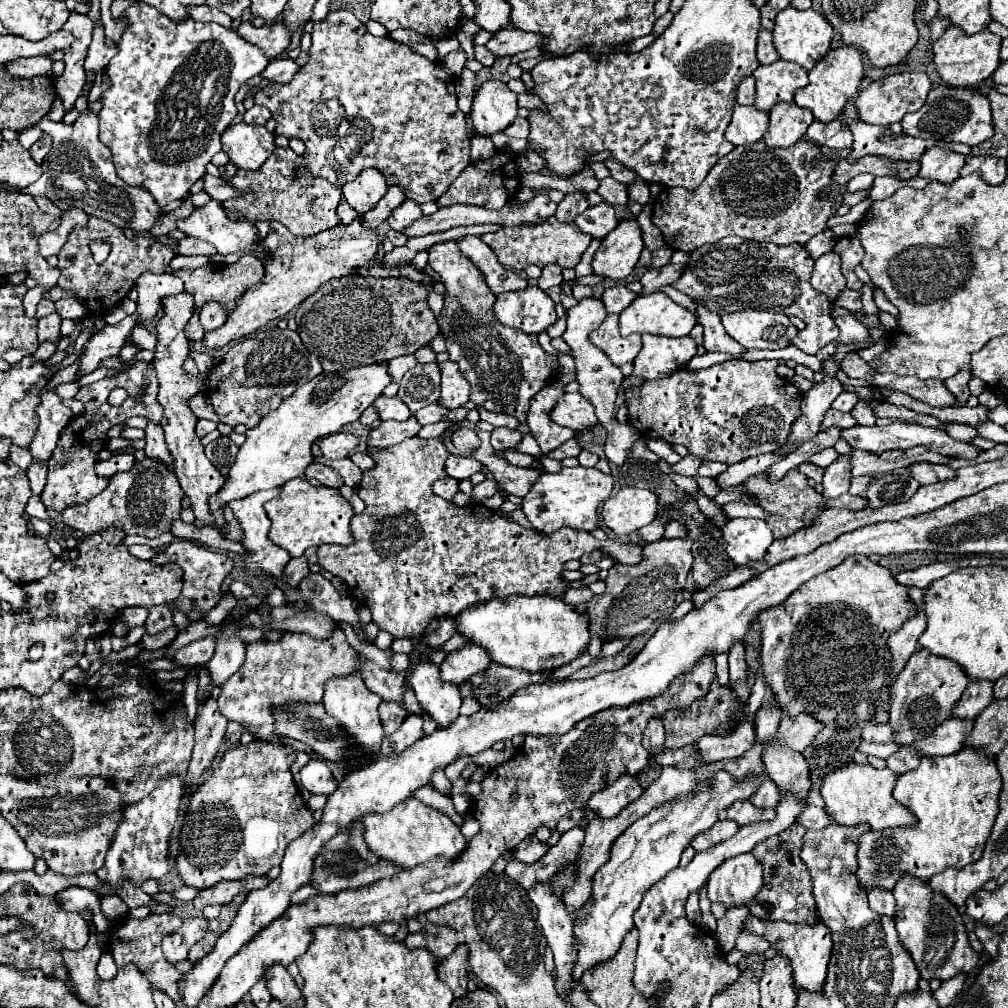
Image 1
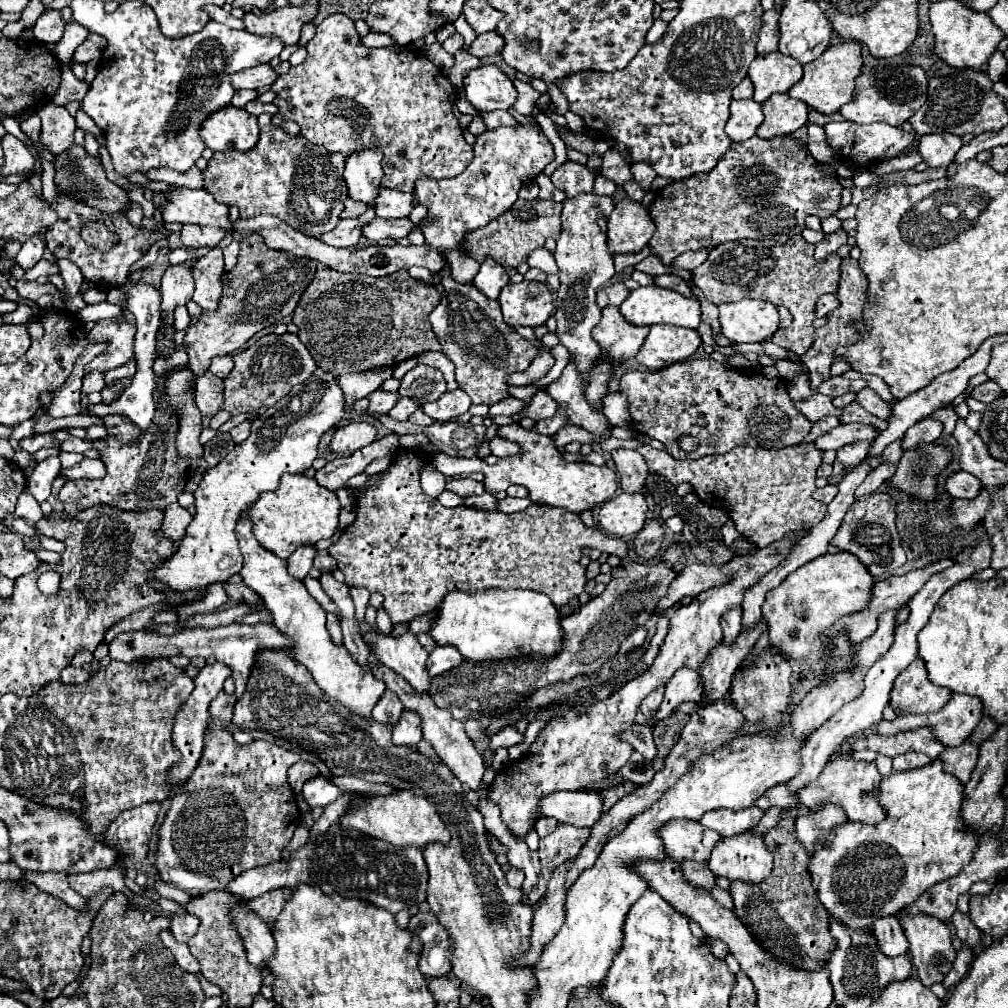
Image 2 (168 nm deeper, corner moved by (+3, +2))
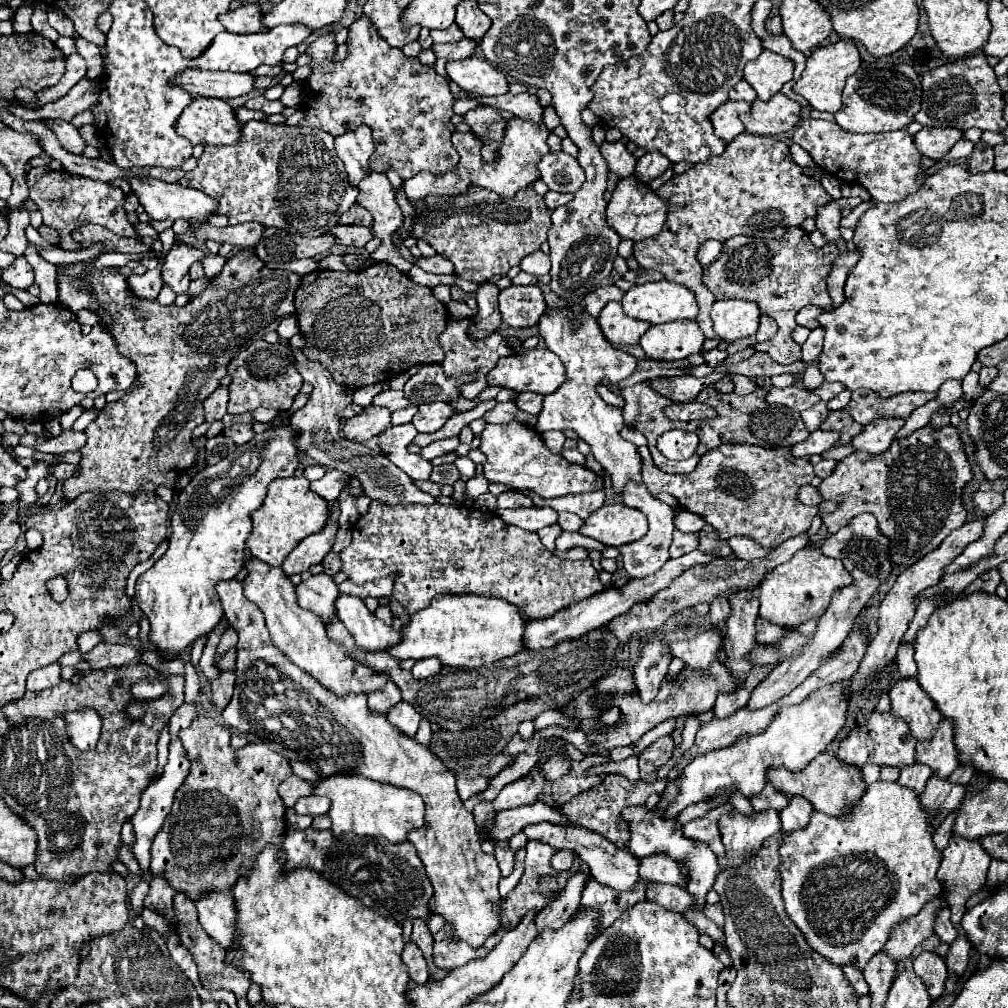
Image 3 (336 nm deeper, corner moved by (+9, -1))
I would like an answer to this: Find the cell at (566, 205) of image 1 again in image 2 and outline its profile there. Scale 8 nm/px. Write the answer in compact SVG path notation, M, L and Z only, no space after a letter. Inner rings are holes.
M572 160L558 166L550 178L552 178L552 184L566 194L568 200L576 198L582 192L586 194L592 192L592 184L594 184L594 174L586 170L586 166Z

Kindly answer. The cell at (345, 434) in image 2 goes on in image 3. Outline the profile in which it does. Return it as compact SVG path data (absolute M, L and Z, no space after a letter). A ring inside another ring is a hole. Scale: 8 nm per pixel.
M368 405L368 407L364 407L362 413L358 413L356 417L346 421L344 437L350 441L356 441L356 443L364 443L390 427L390 415L392 415L390 409L384 409L378 405Z

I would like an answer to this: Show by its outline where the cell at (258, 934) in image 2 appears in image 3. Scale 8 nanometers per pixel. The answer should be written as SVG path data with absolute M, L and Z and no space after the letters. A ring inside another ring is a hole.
M206 893L196 901L198 921L202 929L214 937L222 947L228 947L234 939L236 909L230 893Z

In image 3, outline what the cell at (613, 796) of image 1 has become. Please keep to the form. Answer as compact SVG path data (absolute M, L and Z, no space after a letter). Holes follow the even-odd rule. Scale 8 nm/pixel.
M534 801L528 805L520 805L516 809L498 811L496 821L492 821L492 829L480 831L480 841L508 841L512 835L520 833L526 825L550 821L556 825L568 825L568 817L564 817L560 811L552 809L550 805L542 801Z

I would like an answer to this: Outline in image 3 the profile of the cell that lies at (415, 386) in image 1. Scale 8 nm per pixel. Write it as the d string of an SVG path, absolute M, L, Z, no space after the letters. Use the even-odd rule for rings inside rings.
M440 363L422 365L416 375L408 379L404 385L404 393L414 405L434 403L434 401L454 401L460 397L460 385L452 381L452 377L444 375Z

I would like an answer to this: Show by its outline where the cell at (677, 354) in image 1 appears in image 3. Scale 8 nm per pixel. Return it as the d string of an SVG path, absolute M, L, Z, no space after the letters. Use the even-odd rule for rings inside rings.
M672 321L656 327L652 325L640 339L640 347L652 359L676 361L700 353L704 339L696 321Z

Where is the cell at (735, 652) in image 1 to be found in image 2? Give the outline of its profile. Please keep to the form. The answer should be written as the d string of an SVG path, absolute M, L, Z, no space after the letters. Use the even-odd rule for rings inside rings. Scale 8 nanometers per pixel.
M734 606L734 608L730 608L724 614L724 618L722 618L722 630L724 630L724 642L726 644L734 644L734 640L742 632L740 618L742 618L742 606Z

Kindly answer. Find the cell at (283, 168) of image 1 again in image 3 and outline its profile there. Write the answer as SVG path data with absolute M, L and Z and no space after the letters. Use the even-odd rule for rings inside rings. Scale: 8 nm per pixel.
M248 121L242 125L242 137L236 145L208 145L198 159L198 167L188 171L180 185L198 189L218 201L216 213L226 215L230 225L256 221L264 227L278 227L288 233L318 237L328 233L340 215L356 201L358 187L350 185L344 163L334 151L334 137L322 129L300 125L272 125L268 121Z

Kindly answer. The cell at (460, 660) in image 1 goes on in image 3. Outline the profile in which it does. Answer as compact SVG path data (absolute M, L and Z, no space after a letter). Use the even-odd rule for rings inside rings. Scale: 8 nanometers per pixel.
M436 657L416 661L416 665L412 667L412 677L416 677L416 679L426 679L426 677L430 677L430 675L436 675L436 673L440 671L440 667L442 667L442 663L440 663Z

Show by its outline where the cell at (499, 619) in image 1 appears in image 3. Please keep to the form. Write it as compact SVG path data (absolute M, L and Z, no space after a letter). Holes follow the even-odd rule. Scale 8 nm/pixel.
M436 595L426 609L410 615L390 655L398 661L438 657L442 665L474 669L522 651L524 625L518 609L506 601L478 595Z

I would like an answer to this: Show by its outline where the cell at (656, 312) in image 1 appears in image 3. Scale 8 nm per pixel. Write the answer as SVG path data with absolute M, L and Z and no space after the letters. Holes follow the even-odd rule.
M666 279L648 285L634 285L624 293L622 305L626 315L648 321L652 325L694 319L698 315L694 293L688 287Z

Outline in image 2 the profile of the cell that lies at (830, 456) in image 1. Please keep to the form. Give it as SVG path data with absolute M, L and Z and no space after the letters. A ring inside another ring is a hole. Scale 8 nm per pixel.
M648 444L640 446L638 452L644 456L650 472L662 474L674 486L678 486L680 482L690 482L702 502L726 510L734 520L736 530L752 538L752 542L758 544L758 548L766 548L768 544L780 540L786 532L796 530L800 526L816 526L826 516L826 504L812 498L812 492L816 490L816 468L822 464L822 450L818 450L814 444L796 444L782 450L738 446L724 456L704 456L700 460L676 460L664 450L656 450Z

